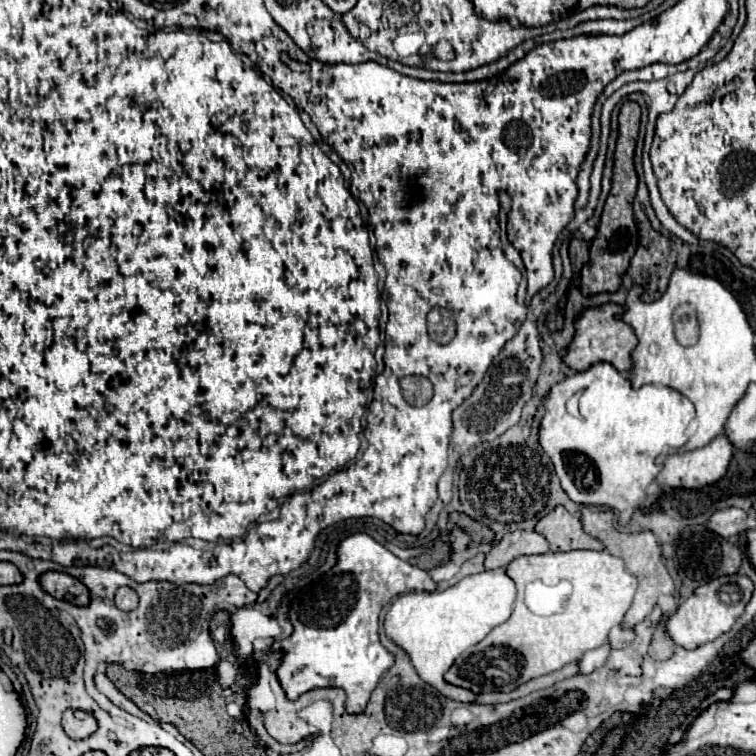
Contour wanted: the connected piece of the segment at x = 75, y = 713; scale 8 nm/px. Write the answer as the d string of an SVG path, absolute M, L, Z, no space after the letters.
M68 709L62 717L62 727L64 727L66 735L72 739L86 739L98 729L98 723L96 723L94 715L88 711Z

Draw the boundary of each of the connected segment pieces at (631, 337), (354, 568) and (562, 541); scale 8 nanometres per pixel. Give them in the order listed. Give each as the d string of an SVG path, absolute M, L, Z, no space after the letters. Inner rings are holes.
M606 303L600 307L586 309L576 321L576 335L574 335L574 341L570 343L570 349L566 353L566 365L570 365L576 371L586 371L594 363L608 361L620 373L624 373L624 375L630 373L632 351L636 349L638 339L636 339L634 329L622 321L622 313L624 313L624 309L616 303ZM626 347L628 347L628 369L626 369Z
M366 533L350 535L338 547L338 563L290 607L294 633L274 643L274 651L284 649L278 679L288 699L298 699L314 687L342 687L348 693L348 713L362 713L380 675L392 667L394 655L380 643L378 619L384 605L408 591L434 591L432 577L398 559L384 545Z
M558 507L550 511L546 517L542 517L542 521L538 521L536 525L536 531L548 539L550 549L556 553L572 549L604 549L604 545L598 539L594 539L582 529L580 517L568 513L564 507Z

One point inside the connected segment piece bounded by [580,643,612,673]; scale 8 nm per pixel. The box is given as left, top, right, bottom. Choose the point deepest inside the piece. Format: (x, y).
(596, 658)

